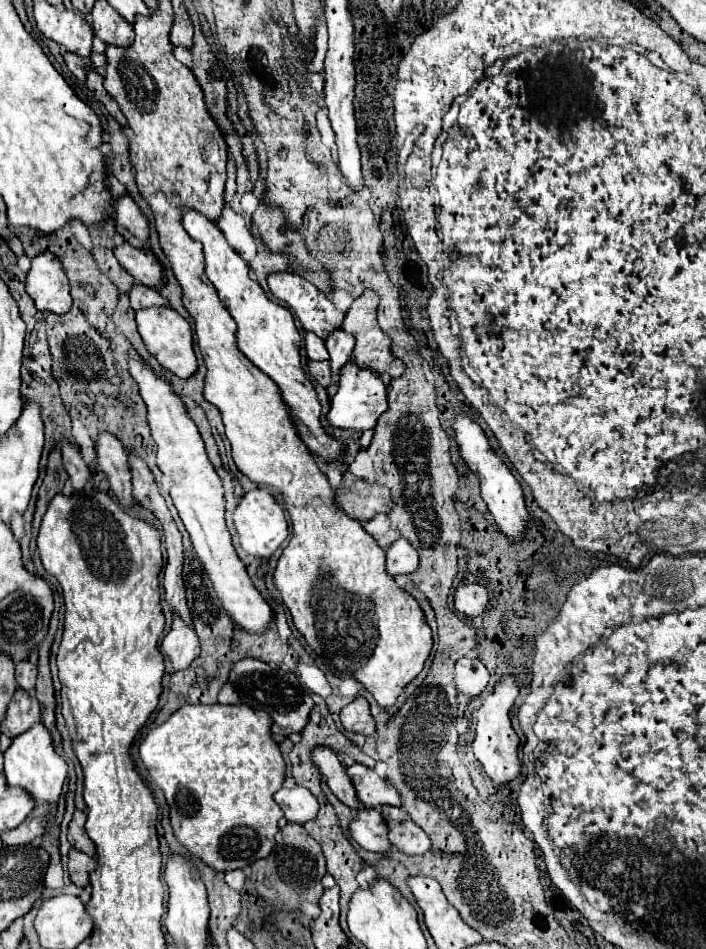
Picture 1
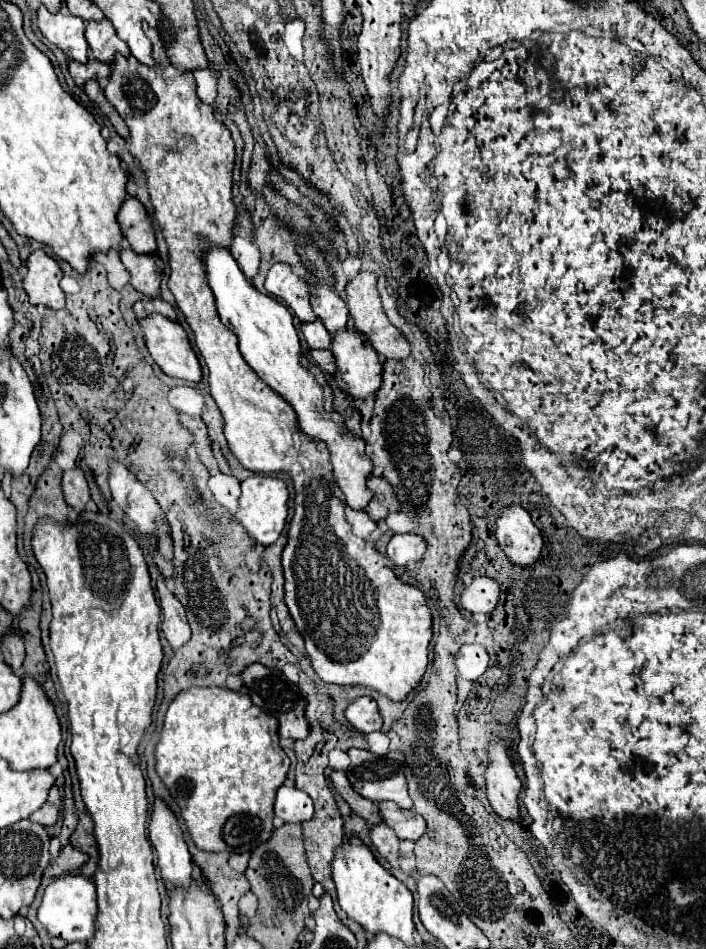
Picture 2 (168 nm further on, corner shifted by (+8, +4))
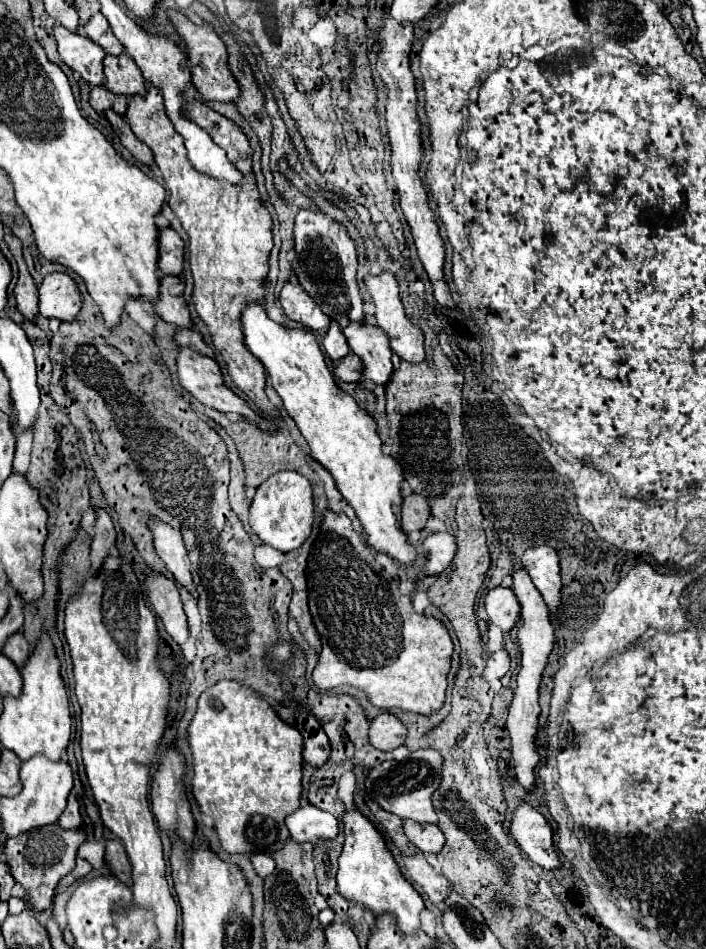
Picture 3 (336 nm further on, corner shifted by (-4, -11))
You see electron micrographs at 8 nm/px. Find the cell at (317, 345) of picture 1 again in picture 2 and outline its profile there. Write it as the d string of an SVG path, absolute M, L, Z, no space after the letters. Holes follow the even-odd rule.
M318 319L310 321L310 323L304 323L302 325L302 333L304 333L310 349L326 349L332 343L330 333L326 333L326 327Z

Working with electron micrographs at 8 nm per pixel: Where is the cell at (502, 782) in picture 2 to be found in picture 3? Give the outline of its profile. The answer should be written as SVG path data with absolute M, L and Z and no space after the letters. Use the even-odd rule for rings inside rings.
M518 802L516 810L512 812L510 836L520 844L522 852L542 868L554 870L560 866L552 840L552 828L534 806Z

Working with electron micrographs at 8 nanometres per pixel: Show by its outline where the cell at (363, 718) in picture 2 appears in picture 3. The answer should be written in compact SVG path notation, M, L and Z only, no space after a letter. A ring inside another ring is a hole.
M382 712L370 720L370 744L378 750L394 750L406 740L404 724L390 712Z

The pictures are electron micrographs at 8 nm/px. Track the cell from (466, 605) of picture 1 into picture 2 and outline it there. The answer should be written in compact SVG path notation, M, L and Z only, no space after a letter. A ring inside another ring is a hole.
M476 577L470 587L462 591L460 605L470 613L490 613L498 605L500 583L490 577Z

